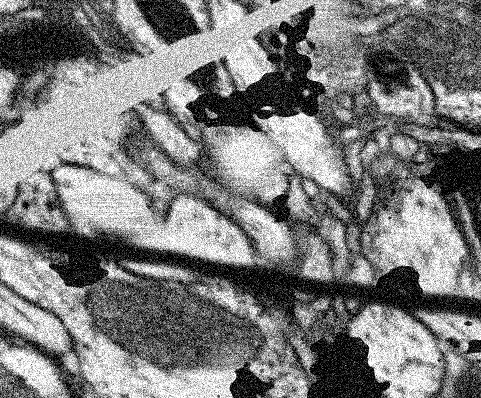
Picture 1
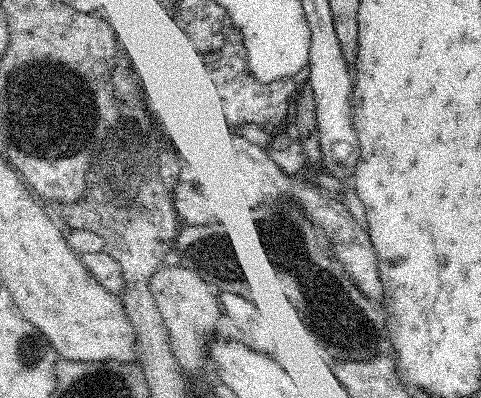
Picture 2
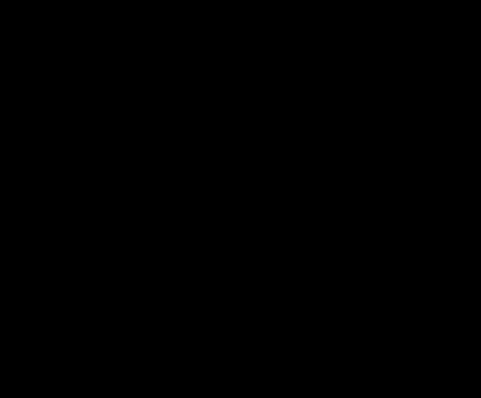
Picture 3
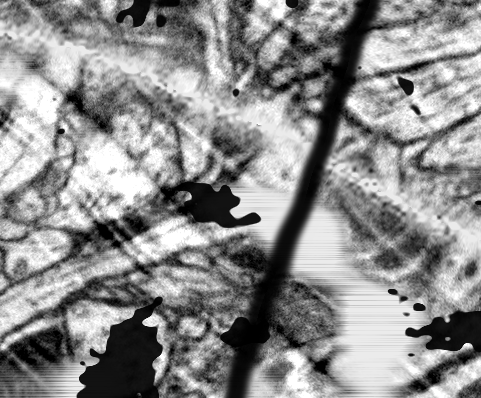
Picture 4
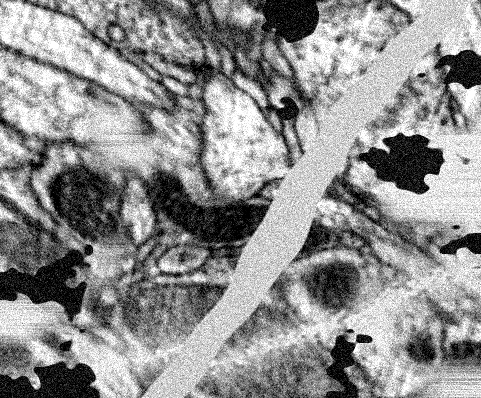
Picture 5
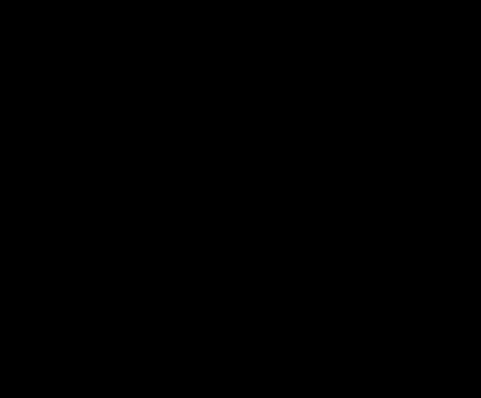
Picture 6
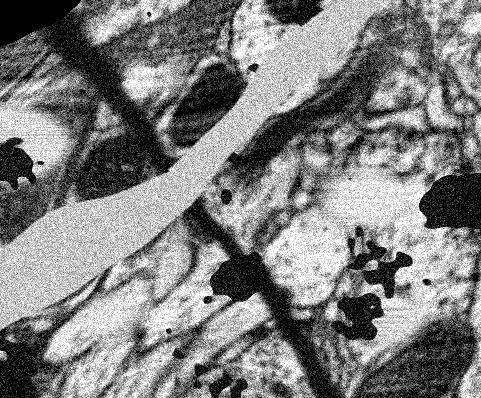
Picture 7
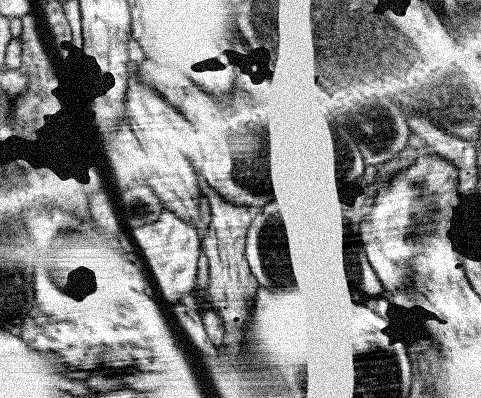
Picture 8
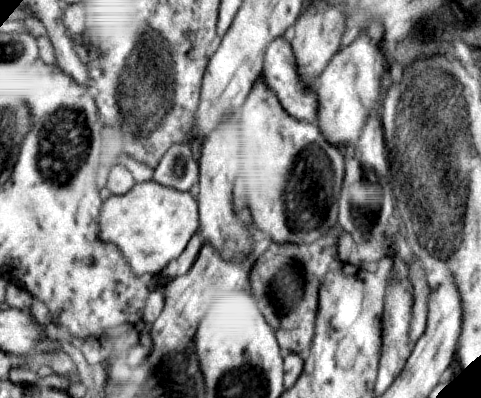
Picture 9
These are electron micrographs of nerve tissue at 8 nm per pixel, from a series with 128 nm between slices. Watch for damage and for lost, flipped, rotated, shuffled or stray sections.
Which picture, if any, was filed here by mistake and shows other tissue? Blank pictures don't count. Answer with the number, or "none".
2

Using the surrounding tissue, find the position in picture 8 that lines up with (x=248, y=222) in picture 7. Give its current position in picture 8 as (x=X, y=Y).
(x=217, y=214)

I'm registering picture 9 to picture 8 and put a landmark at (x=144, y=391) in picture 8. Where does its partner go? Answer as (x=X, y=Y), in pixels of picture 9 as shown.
(x=21, y=304)

